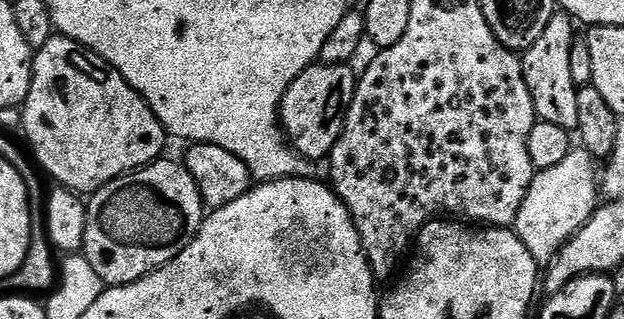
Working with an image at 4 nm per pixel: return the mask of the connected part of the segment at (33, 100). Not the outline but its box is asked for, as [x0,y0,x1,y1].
[21,36,169,196]

